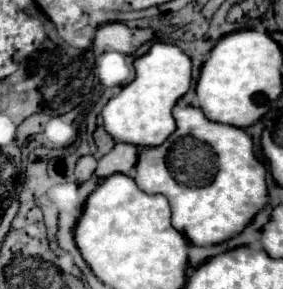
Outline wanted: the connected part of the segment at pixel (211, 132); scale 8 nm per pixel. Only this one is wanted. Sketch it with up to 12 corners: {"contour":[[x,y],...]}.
{"contour":[[177,102],[135,182],[211,246],[267,202],[243,128]]}

